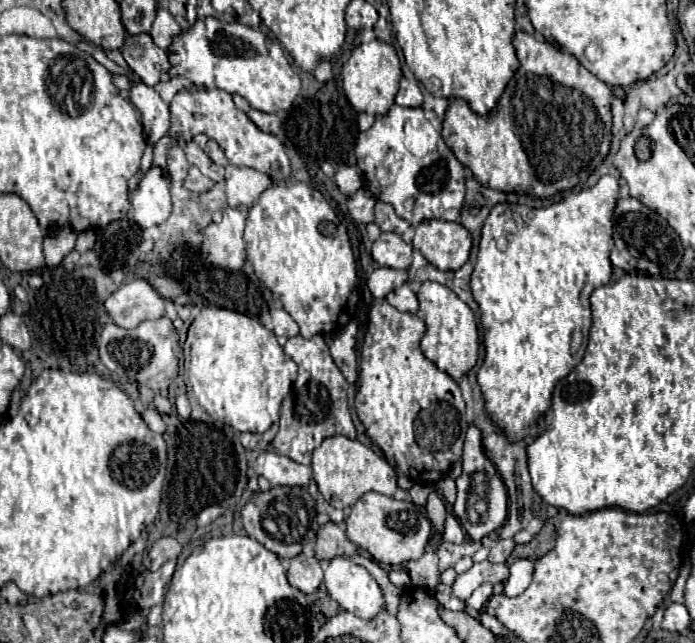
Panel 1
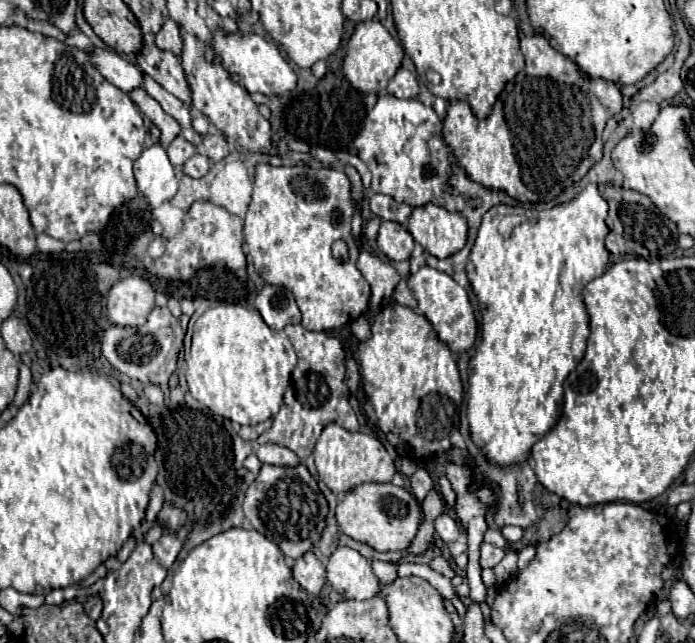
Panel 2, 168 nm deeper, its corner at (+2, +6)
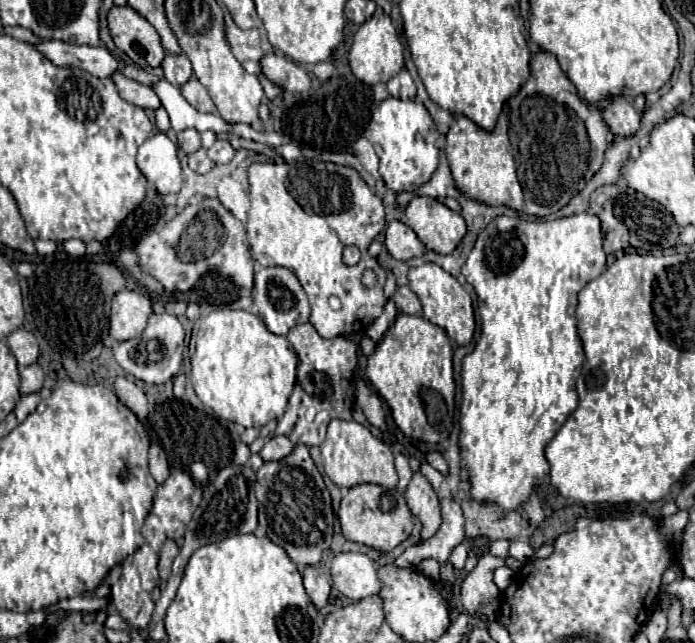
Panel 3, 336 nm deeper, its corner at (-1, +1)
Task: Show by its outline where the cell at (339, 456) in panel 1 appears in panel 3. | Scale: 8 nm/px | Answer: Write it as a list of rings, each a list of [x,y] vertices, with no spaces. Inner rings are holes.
[[[333,419],[327,427],[327,437],[321,443],[321,459],[327,477],[339,489],[351,489],[363,483],[375,483],[393,489],[397,485],[397,473],[393,465],[393,453],[387,443],[373,437],[367,427],[357,421]]]

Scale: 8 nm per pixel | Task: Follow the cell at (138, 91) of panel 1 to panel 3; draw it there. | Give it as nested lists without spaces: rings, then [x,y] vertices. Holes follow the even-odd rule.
[[[43,41],[35,45],[49,61],[61,67],[79,67],[95,77],[111,77],[121,69],[121,61],[105,47],[69,45],[63,41]]]

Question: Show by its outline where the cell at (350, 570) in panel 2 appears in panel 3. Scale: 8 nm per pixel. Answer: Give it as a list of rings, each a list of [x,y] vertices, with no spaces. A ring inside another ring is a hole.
[[[339,553],[331,561],[333,587],[345,597],[359,601],[381,591],[373,561],[365,553]]]

